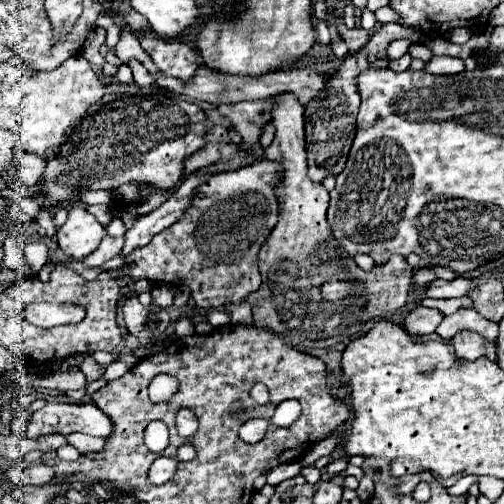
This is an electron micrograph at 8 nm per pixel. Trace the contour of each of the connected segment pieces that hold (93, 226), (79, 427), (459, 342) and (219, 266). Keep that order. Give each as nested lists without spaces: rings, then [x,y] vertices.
[[[80,204],[70,208],[66,224],[56,232],[60,250],[74,260],[82,260],[92,254],[104,236],[106,232],[100,222]]]
[[[48,402],[44,408],[34,412],[28,422],[28,438],[38,438],[42,434],[66,436],[72,432],[106,438],[110,430],[110,418],[100,408],[96,408],[96,404]]]
[[[462,330],[452,338],[456,356],[462,360],[478,360],[478,358],[488,358],[496,360],[496,340],[486,340],[484,336],[476,332]]]
[[[256,160],[252,166],[210,176],[196,188],[196,198],[182,218],[178,218],[170,228],[156,234],[148,246],[138,248],[124,258],[128,264],[124,268],[124,274],[128,274],[132,280],[188,286],[196,306],[204,310],[218,310],[226,302],[242,302],[248,294],[256,292],[262,282],[256,258],[260,246],[264,244],[264,240],[268,238],[270,230],[276,226],[278,220],[280,206],[278,198],[274,196],[274,186],[276,182],[280,182],[280,174],[284,174],[284,170],[282,166],[276,166],[276,162]]]

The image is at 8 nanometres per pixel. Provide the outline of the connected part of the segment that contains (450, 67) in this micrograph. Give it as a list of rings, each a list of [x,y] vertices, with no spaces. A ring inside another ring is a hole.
[[[434,56],[426,62],[426,72],[430,74],[460,74],[464,70],[464,60],[452,56]]]

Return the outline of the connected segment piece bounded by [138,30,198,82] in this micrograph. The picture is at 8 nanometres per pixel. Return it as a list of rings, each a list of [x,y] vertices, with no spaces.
[[[152,30],[140,32],[138,38],[142,48],[152,58],[152,62],[160,68],[160,72],[172,74],[184,82],[192,78],[192,74],[196,72],[198,68],[196,52],[188,44],[180,42],[180,38],[174,38],[174,40],[160,38],[152,34]]]

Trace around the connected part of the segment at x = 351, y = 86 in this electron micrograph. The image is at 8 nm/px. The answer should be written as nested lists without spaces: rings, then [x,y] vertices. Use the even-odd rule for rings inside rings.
[[[350,54],[338,68],[336,74],[326,82],[326,86],[306,104],[306,146],[308,146],[308,178],[312,182],[322,182],[328,174],[340,174],[344,170],[354,130],[356,130],[356,114],[360,106],[360,94],[356,90],[356,78],[362,70],[370,68],[370,62],[364,54]]]

